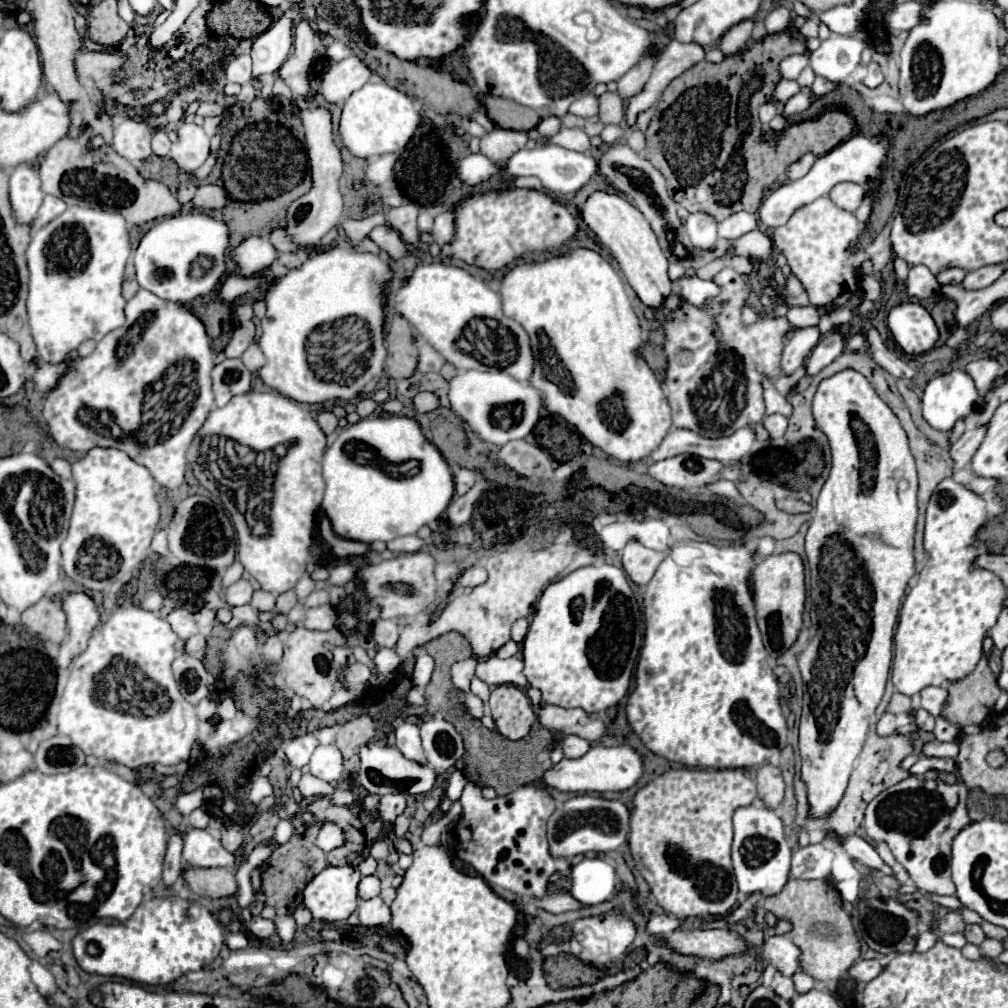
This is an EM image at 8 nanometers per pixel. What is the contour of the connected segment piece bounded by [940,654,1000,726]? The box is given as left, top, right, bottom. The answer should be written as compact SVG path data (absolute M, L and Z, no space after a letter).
M982 654L976 668L962 680L950 682L948 700L942 706L940 716L952 724L980 724L992 710L1000 694L994 670L988 664L986 654Z

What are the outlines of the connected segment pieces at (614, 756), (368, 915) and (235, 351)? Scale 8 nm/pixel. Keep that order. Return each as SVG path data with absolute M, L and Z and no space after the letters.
M594 746L590 748L582 758L570 760L564 758L552 768L548 768L540 780L544 780L546 786L556 788L560 792L620 792L638 782L642 776L642 756L630 748L630 746Z
M380 896L360 902L358 916L360 916L360 922L370 928L388 928L390 924L390 908L382 902Z
M242 322L234 330L228 346L224 348L226 358L240 358L242 352L252 344L252 340L254 340L254 324L252 322Z

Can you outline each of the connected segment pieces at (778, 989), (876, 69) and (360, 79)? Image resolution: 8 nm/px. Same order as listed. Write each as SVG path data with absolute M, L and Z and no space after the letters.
M776 972L774 978L772 978L772 990L784 1000L792 1000L796 996L796 988L794 988L792 978L788 978L788 976L780 974L780 972Z
M868 62L868 66L866 66L866 76L864 76L862 84L868 86L868 88L878 88L882 82L884 82L884 74L882 74L880 66L878 66L876 62Z
M356 56L330 62L320 74L320 94L328 104L344 104L348 96L364 86L372 76L372 70L368 70L368 66Z

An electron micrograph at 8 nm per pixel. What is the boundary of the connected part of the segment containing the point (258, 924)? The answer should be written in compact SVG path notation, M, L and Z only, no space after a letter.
M254 916L254 918L246 924L246 928L248 928L250 934L254 934L254 936L260 938L260 940L264 940L264 938L268 938L268 936L272 936L272 934L276 932L274 922L272 922L272 920L266 920L266 918L262 918L262 916Z

